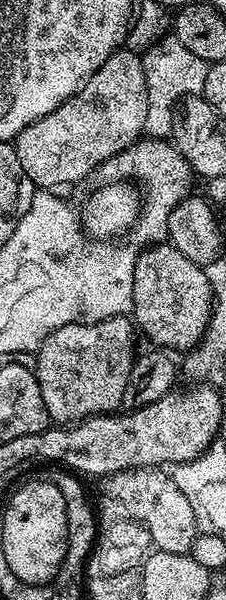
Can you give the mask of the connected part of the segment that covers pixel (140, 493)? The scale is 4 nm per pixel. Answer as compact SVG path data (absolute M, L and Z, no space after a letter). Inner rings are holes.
M135 467L111 474L105 480L106 491L123 507L125 514L142 523L160 549L168 553L187 554L200 534L200 524L188 497L180 493L176 481L165 470L156 467Z

